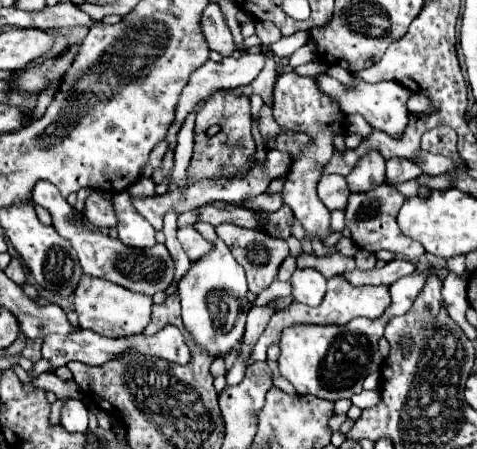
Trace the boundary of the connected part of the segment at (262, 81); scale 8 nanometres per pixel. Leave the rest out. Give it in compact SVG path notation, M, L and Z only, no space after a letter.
M265 56L265 68L263 68L263 72L257 76L257 80L253 84L237 86L237 88L231 88L231 90L215 90L215 92L243 94L247 98L251 98L253 94L259 94L265 104L273 106L273 84L275 84L275 61Z

